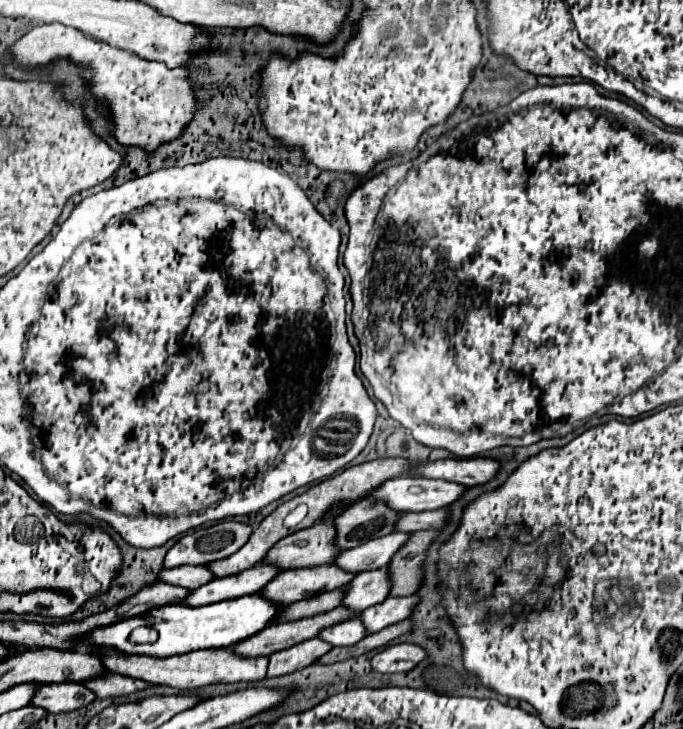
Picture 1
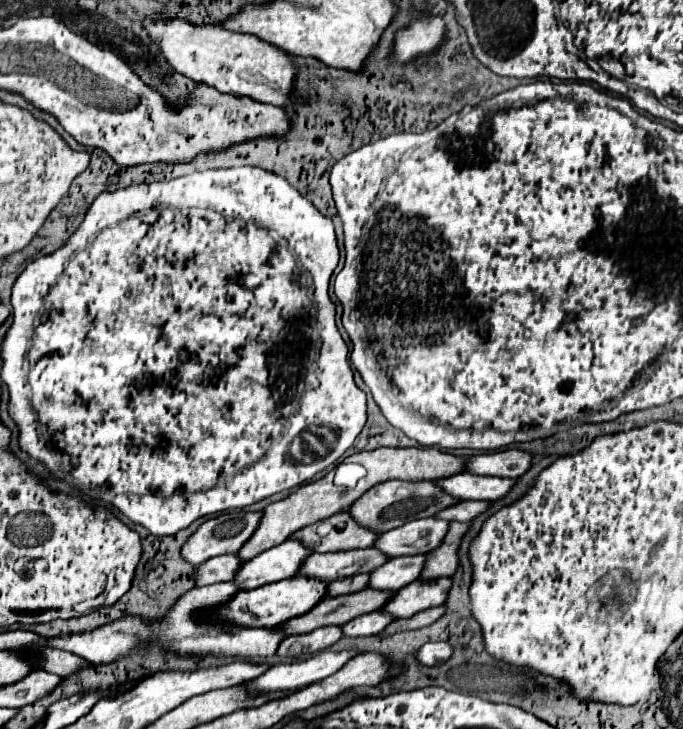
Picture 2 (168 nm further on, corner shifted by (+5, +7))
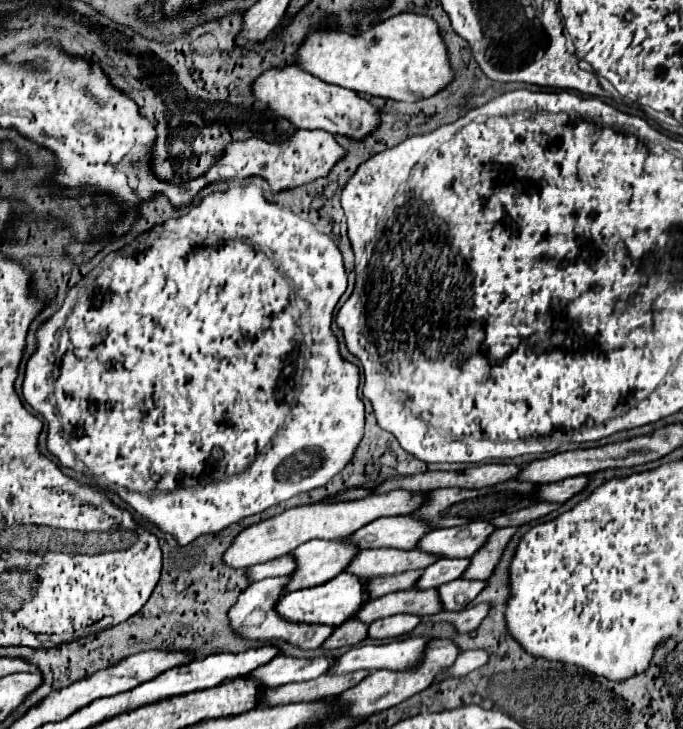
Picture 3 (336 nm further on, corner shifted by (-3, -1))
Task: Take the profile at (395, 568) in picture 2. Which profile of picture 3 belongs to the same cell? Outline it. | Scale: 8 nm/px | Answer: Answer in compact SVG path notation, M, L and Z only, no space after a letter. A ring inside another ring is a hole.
M440 558L434 564L426 566L422 570L422 576L414 582L414 590L428 590L438 588L440 584L446 584L450 580L456 580L462 576L464 568L468 566L468 558L456 560L456 558Z

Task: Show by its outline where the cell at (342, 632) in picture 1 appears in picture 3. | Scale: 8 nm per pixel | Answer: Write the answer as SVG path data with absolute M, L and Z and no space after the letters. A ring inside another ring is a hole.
M396 614L390 618L382 618L370 624L368 628L368 638L372 640L388 640L388 638L398 638L402 634L412 632L420 624L420 616L412 614Z

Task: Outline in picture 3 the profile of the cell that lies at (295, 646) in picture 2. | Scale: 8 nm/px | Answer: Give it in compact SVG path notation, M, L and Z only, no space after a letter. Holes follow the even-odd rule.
M348 620L342 626L338 626L320 646L320 650L334 650L334 648L342 648L342 646L354 646L360 644L366 638L368 632L368 624L360 622L360 620Z

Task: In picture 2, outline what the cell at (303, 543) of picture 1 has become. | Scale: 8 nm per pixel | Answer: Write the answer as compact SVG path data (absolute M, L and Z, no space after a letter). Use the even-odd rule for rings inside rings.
M338 512L330 516L330 532L320 536L320 524L312 524L302 528L300 532L292 534L294 538L302 540L314 552L340 552L340 550L354 550L354 548L370 548L376 542L376 532L368 532L368 528L360 528L348 512Z

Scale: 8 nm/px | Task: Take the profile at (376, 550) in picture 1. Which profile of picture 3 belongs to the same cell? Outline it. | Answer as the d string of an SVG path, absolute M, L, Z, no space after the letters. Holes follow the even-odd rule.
M468 522L454 528L436 528L418 540L416 550L440 558L470 558L492 530L494 526L490 522Z

